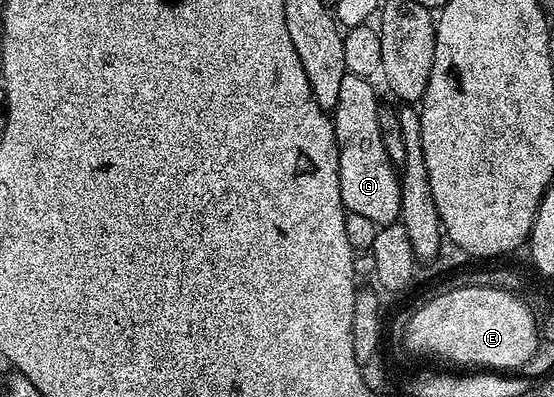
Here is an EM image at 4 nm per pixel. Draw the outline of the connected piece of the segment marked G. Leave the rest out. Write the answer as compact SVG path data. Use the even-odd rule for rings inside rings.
M346 72L343 84L339 87L339 99L336 109L332 110L331 120L333 130L337 136L337 150L339 151L339 187L341 198L346 210L365 221L370 221L373 227L382 227L396 222L401 215L401 182L399 173L387 157L386 148L379 133L379 93L372 80Z

